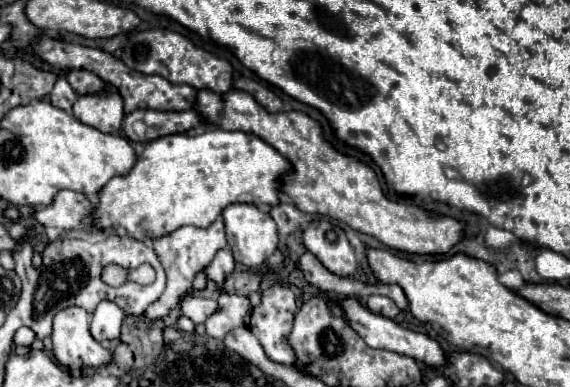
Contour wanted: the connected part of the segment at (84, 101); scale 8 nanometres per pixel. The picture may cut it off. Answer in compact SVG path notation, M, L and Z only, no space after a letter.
M112 91L100 95L80 95L74 103L74 117L80 119L84 125L114 135L120 131L124 119L122 99L118 93Z

